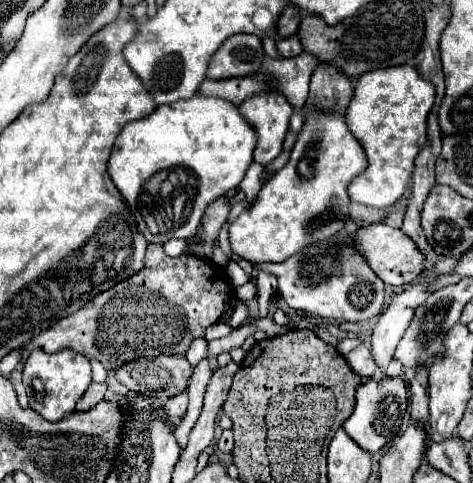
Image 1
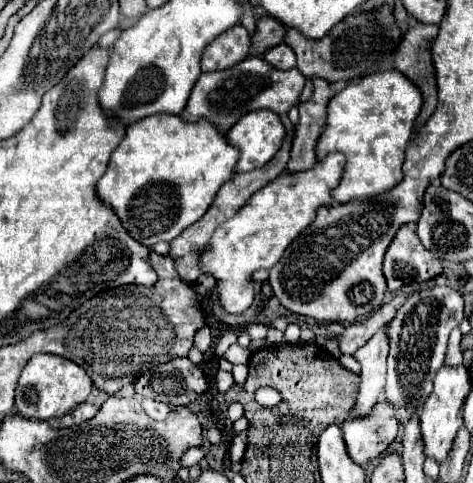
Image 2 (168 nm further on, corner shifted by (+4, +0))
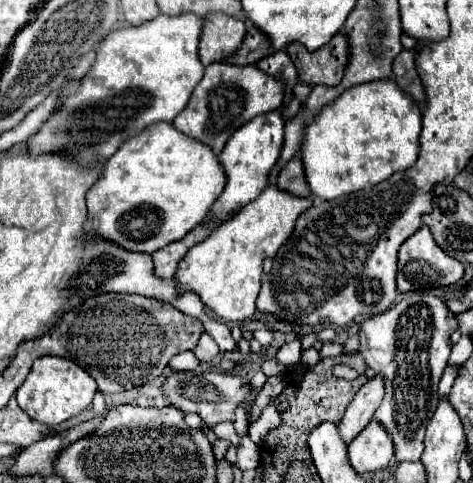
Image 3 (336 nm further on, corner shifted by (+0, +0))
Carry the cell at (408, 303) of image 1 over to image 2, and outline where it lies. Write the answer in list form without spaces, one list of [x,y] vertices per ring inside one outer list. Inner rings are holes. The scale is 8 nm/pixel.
[[[384,324],[362,348],[354,352],[360,362],[360,390],[354,406],[354,416],[366,416],[372,406],[380,400],[386,378],[386,358],[388,358],[388,326]]]

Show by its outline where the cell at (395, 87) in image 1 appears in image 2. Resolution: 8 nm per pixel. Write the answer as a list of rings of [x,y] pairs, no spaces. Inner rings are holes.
[[[398,70],[374,72],[358,82],[350,82],[328,104],[328,126],[318,140],[318,158],[326,152],[346,154],[346,166],[338,188],[332,190],[336,202],[354,198],[374,198],[402,182],[402,162],[412,140],[414,120],[422,106],[418,86]]]

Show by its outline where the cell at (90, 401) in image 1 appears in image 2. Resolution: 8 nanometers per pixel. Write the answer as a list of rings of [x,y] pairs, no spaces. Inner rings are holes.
[[[82,402],[74,410],[70,410],[68,414],[64,414],[60,418],[60,426],[68,428],[68,426],[74,426],[74,424],[82,424],[82,422],[90,420],[96,412],[98,412],[98,404],[96,402]]]

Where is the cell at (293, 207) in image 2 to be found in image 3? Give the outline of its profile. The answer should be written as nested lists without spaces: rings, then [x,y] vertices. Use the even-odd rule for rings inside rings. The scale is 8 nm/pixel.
[[[270,184],[242,214],[224,222],[206,240],[188,250],[174,274],[178,292],[194,292],[206,308],[228,322],[250,320],[256,312],[264,256],[278,252],[282,242],[290,236],[290,230],[294,230],[298,214],[308,206],[312,206],[310,198],[286,198],[282,190],[274,190],[274,184]]]

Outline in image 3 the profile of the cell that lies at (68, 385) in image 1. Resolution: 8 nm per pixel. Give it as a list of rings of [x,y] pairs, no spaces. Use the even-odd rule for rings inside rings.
[[[42,356],[34,360],[30,374],[26,376],[24,384],[16,390],[16,400],[32,420],[54,428],[60,422],[86,410],[92,404],[94,394],[96,394],[96,382],[76,362],[58,356]]]

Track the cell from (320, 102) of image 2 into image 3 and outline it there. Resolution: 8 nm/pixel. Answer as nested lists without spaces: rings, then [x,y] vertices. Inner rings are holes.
[[[296,156],[292,158],[278,174],[276,186],[288,194],[300,196],[300,198],[308,198],[310,196],[310,188],[306,184],[306,176],[304,176],[304,168],[302,168],[302,160]]]

